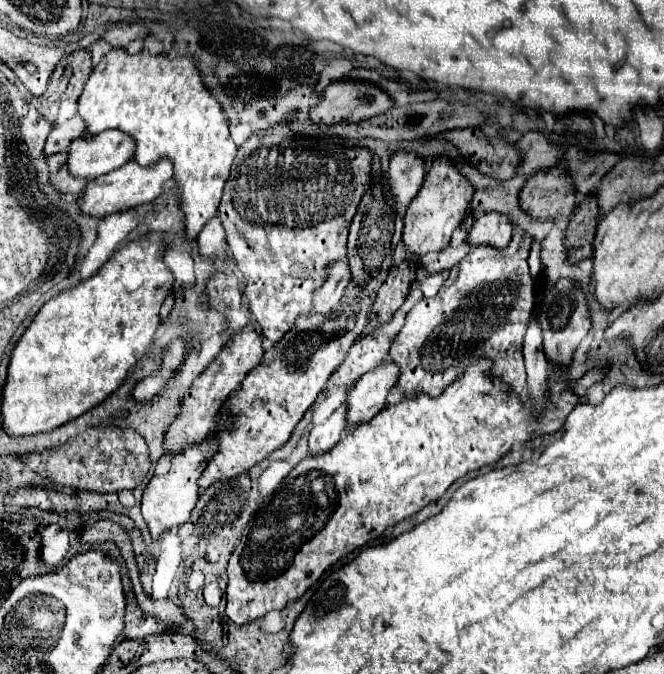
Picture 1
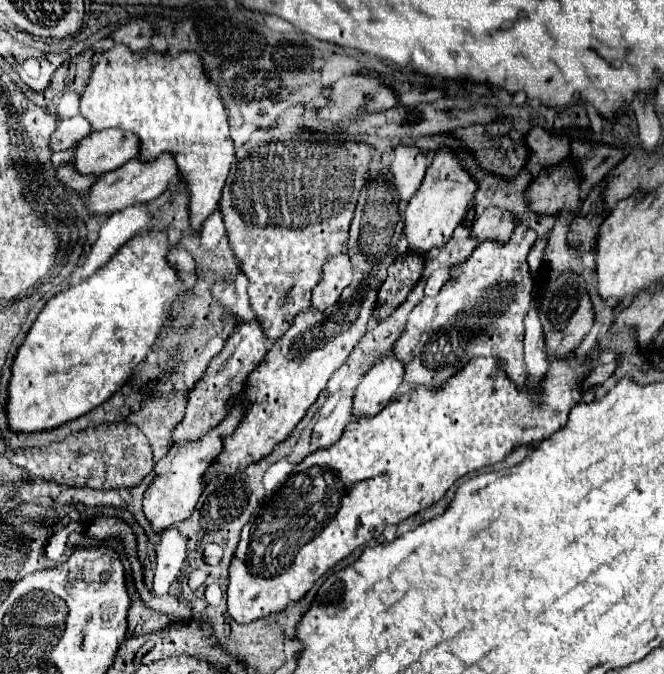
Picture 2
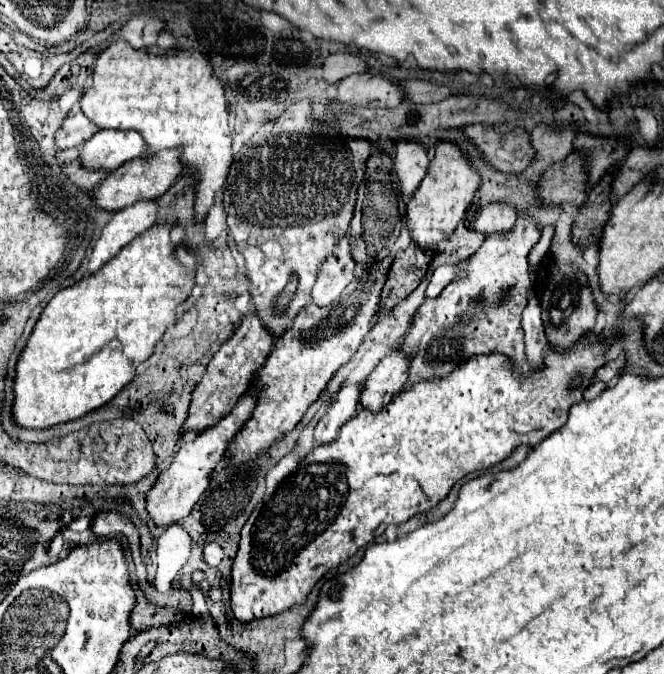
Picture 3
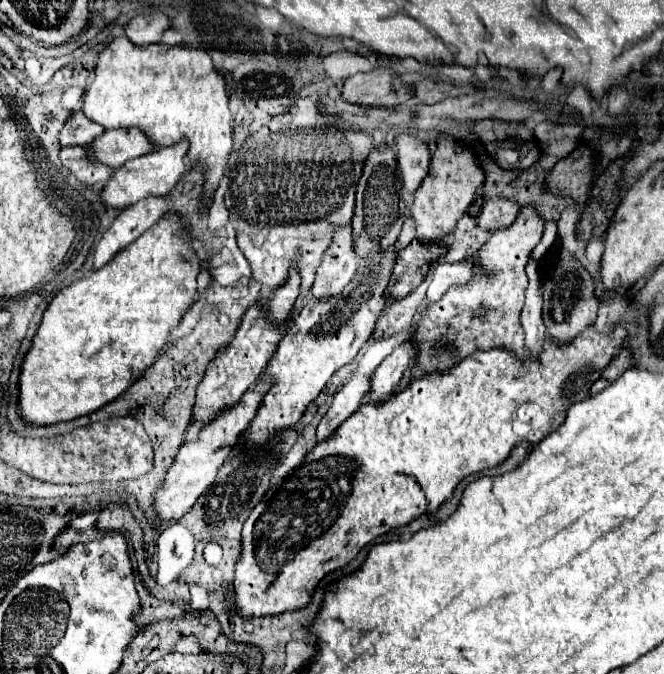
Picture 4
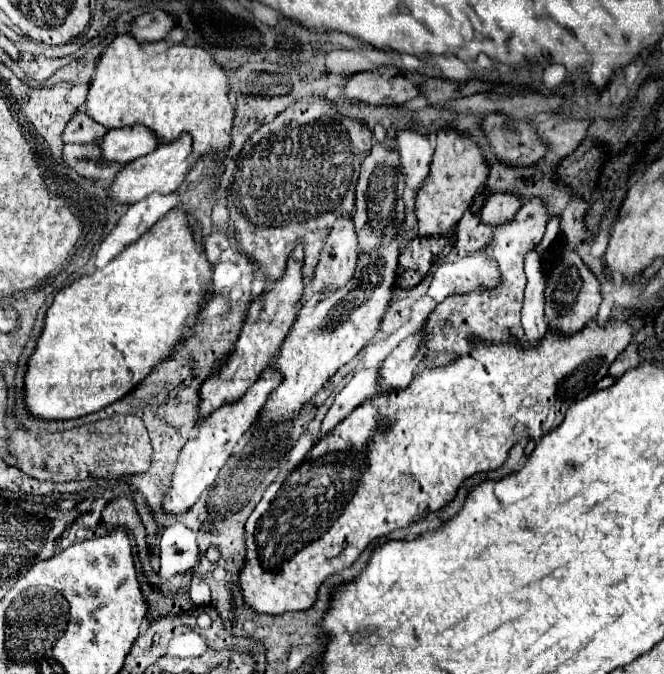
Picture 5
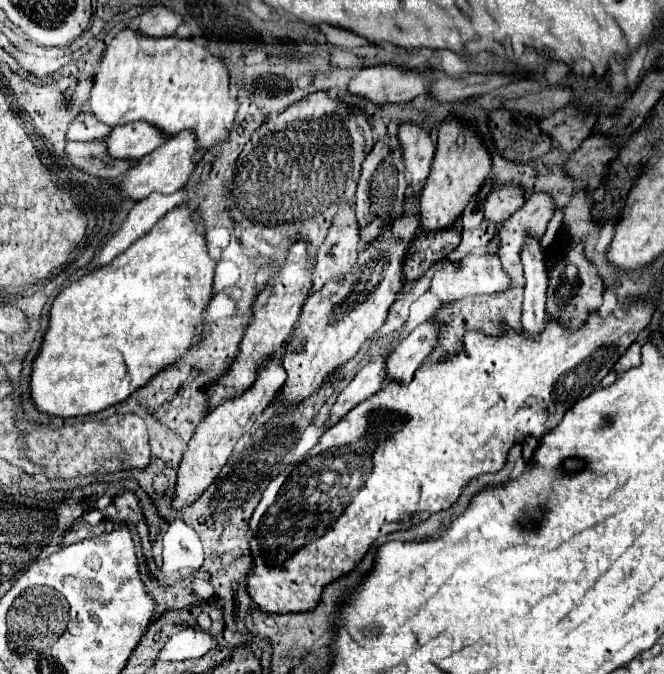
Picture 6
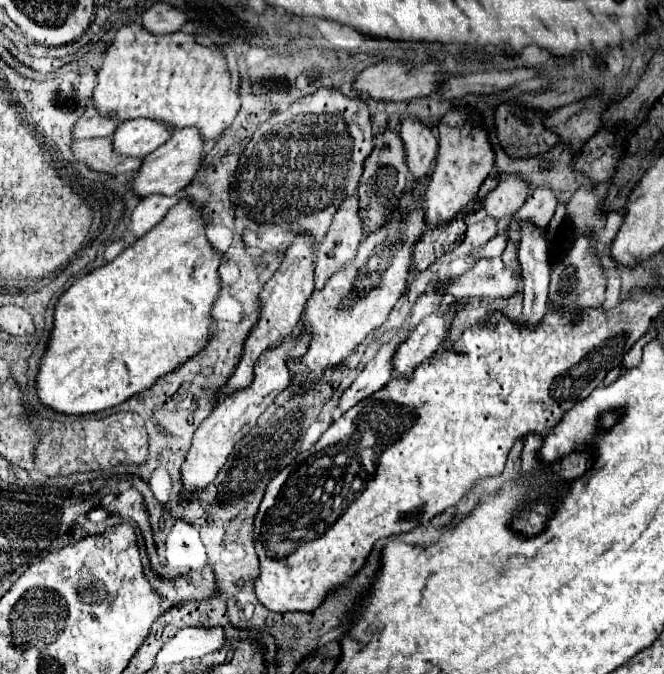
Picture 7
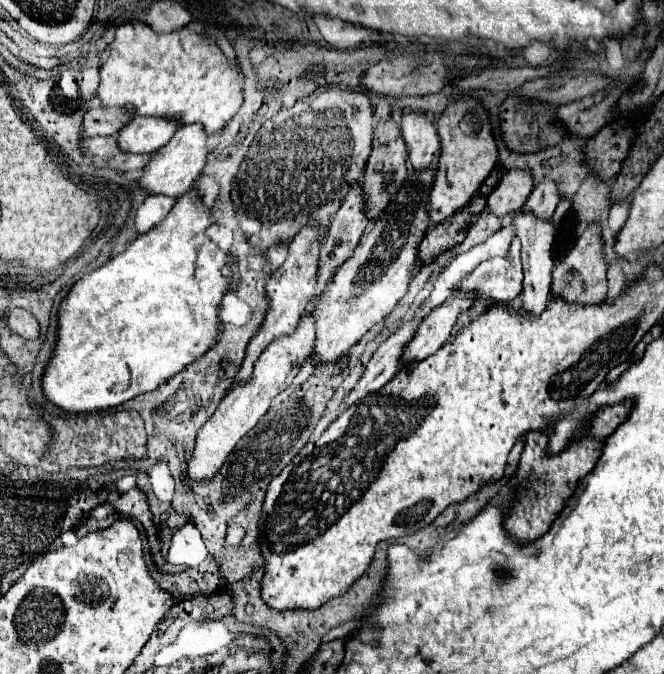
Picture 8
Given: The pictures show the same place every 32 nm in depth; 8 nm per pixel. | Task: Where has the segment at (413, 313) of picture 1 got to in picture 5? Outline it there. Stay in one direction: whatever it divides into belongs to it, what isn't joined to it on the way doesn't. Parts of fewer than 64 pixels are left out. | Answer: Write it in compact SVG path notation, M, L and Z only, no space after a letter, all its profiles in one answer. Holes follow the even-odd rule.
M532 198L522 204L522 208L516 212L516 216L502 226L496 226L494 238L486 248L486 256L492 256L500 264L500 272L504 274L504 284L496 288L496 292L472 292L462 296L450 296L444 302L436 306L436 310L426 320L428 332L432 332L432 340L428 342L428 354L426 362L428 366L440 366L452 362L458 354L468 352L468 334L480 336L486 342L498 342L508 340L510 336L516 336L520 342L524 338L524 330L520 324L520 310L524 300L524 252L528 252L534 244L538 244L544 236L546 224L550 220L550 214L546 210L544 200Z

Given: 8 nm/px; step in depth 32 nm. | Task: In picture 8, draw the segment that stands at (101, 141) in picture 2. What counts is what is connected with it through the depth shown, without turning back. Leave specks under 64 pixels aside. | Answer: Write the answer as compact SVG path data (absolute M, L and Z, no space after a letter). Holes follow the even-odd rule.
M136 116L132 124L122 128L116 136L120 150L130 154L152 154L174 136L180 128L180 122L174 118L160 116Z

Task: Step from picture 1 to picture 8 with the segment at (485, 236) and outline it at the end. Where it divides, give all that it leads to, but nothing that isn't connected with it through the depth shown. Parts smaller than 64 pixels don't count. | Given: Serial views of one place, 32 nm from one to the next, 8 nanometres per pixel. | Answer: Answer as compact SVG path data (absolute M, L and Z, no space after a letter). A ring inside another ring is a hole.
M530 170L506 172L500 184L488 194L488 208L496 216L518 212L528 200L534 188L534 178Z

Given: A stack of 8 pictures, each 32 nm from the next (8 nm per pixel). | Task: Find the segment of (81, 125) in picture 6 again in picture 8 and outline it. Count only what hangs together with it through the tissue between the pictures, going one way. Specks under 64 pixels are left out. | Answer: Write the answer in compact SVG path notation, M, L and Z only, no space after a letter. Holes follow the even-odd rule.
M94 106L84 116L84 132L82 136L114 136L118 134L130 120L134 118L132 106L122 108L102 108Z

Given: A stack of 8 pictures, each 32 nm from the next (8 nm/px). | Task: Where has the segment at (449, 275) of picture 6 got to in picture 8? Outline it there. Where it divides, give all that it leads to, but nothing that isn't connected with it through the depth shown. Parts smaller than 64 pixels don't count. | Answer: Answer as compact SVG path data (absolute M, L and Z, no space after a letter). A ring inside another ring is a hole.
M520 242L510 246L510 258L490 258L474 268L464 278L460 288L476 288L480 296L488 296L496 302L512 302L522 294L522 260Z

